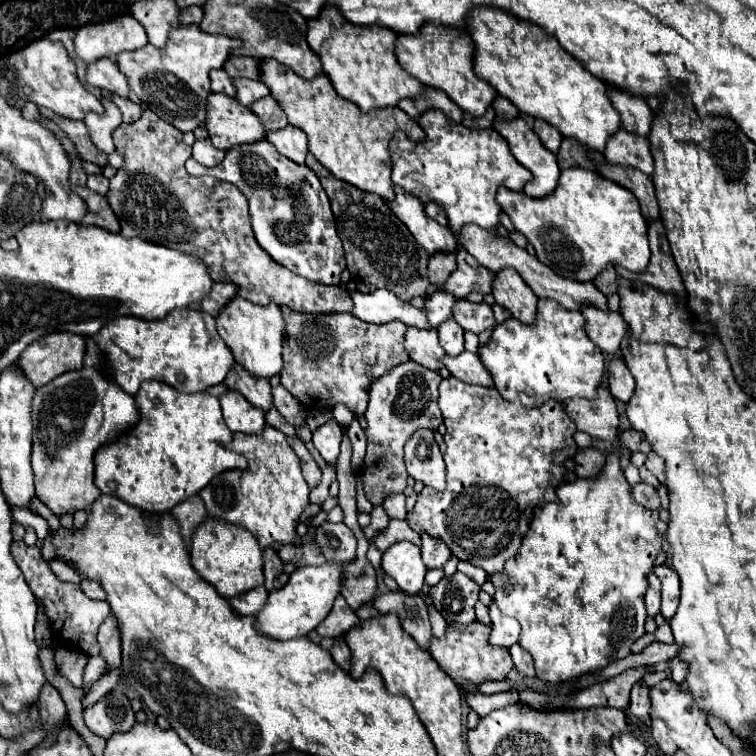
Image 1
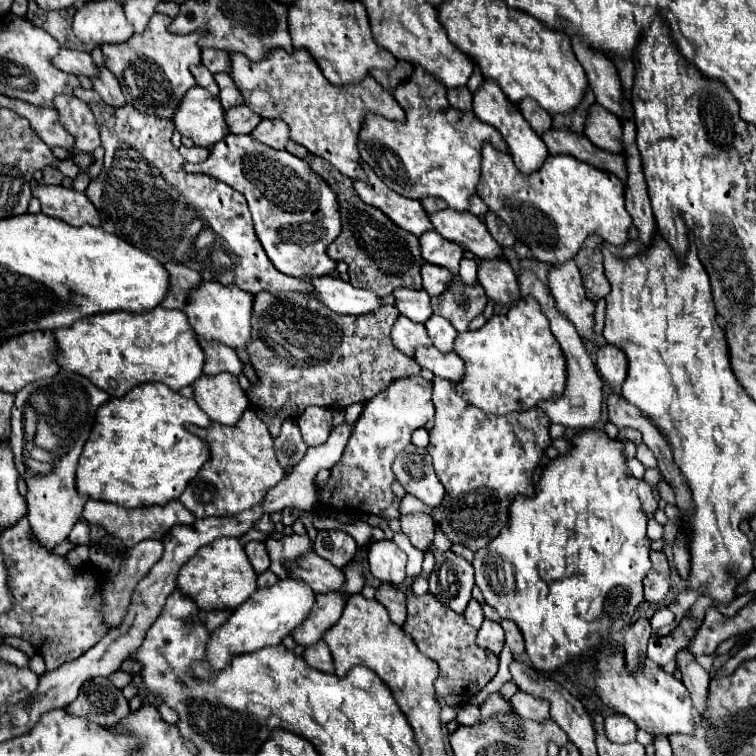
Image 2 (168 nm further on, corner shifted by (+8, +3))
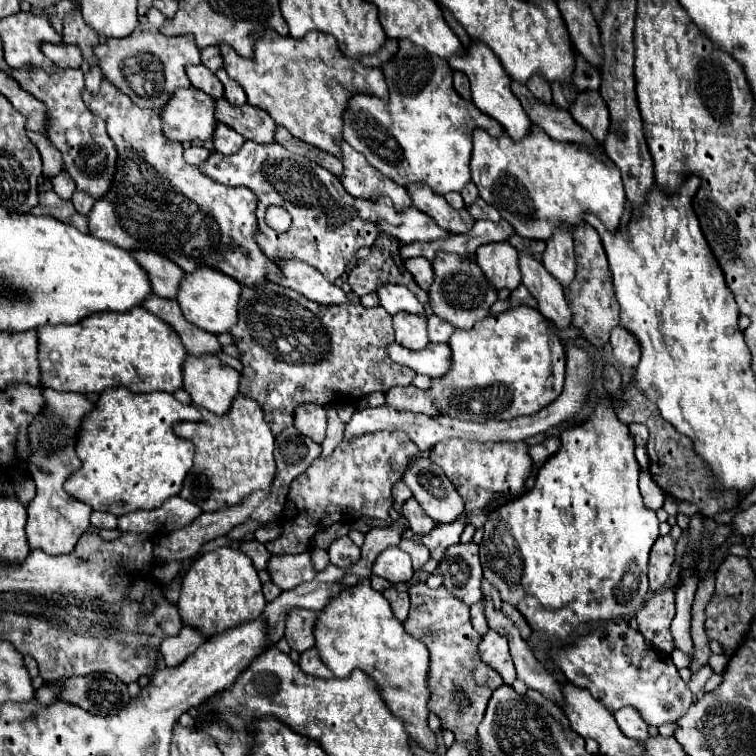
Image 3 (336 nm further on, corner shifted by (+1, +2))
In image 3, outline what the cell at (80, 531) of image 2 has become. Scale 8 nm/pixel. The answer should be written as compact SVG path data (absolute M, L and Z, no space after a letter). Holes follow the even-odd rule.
M93 511L91 515L91 525L97 529L115 529L117 527L117 517L113 513L101 513Z

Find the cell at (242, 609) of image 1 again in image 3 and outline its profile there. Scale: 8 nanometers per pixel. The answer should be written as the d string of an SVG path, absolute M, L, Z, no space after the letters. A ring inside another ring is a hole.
M183 627L175 637L167 637L161 643L161 655L165 659L165 665L177 667L191 653L195 653L197 647L203 643L205 643L205 637L199 631L195 631L191 627Z

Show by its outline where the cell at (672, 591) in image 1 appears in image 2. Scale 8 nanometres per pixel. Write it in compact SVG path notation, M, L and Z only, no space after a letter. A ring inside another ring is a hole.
M650 552L652 570L644 578L644 600L650 604L662 604L670 590L670 570L664 552Z

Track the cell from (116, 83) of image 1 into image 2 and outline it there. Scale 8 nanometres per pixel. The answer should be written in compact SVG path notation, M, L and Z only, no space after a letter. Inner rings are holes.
M60 50L60 54L52 60L60 70L74 74L74 76L88 76L96 78L98 76L98 66L94 64L92 56L88 52L78 52L78 50Z

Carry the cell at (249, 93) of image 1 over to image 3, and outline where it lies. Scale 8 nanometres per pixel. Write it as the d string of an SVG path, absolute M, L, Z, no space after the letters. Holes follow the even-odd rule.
M219 69L215 75L217 75L219 81L223 83L223 87L225 87L225 99L227 99L231 105L243 105L243 103L247 103L247 97L245 97L243 87L241 87L237 81L233 81L233 79L225 73L225 69Z

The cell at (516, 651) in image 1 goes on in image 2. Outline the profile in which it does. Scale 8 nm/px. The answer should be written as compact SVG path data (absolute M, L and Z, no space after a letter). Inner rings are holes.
M502 620L502 626L506 630L506 644L508 644L512 656L518 658L520 654L524 654L524 638L522 638L522 634L520 634L520 630L518 630L518 626L514 622Z

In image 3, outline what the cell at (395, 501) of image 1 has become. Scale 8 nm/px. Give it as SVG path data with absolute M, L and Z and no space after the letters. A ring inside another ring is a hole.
M473 541L451 545L439 563L439 571L445 577L443 587L447 587L455 597L467 605L481 601L483 573L479 563L479 547Z

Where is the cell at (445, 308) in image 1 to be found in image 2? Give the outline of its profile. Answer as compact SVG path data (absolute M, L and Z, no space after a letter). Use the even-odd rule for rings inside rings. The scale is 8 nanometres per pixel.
M398 288L394 290L394 296L396 296L396 308L400 310L400 314L410 318L412 322L426 322L432 316L432 304L430 304L428 292Z

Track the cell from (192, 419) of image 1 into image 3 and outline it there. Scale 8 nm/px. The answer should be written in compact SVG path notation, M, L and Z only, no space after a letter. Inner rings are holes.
M107 389L107 393L101 393L99 401L95 403L95 409L91 413L87 413L87 421L83 421L83 433L79 433L79 449L75 449L77 457L81 459L81 467L75 471L75 475L71 475L71 479L65 481L65 489L67 493L71 493L71 497L75 497L81 503L87 503L93 511L109 511L117 517L127 515L131 511L139 511L139 509L157 509L165 499L179 495L181 487L183 487L183 479L189 473L189 469L193 467L193 457L195 457L195 445L191 445L191 441L181 439L173 433L173 425L179 421L199 421L199 411L193 405L183 405L179 403L171 393L165 391L155 391L155 393L131 393L129 389Z

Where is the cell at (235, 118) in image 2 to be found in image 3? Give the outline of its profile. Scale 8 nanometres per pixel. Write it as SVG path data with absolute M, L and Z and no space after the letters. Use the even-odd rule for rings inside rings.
M217 123L215 127L215 133L213 133L213 149L217 153L225 153L225 155L233 155L241 149L243 145L243 137L239 133L235 133L231 127L223 125L223 123Z

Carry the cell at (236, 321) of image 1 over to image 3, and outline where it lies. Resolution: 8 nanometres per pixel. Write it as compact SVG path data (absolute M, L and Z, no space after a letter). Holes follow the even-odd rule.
M199 267L199 271L185 273L183 285L179 285L179 307L183 309L183 317L189 323L209 331L209 333L227 333L237 323L237 301L239 301L239 283L215 269Z

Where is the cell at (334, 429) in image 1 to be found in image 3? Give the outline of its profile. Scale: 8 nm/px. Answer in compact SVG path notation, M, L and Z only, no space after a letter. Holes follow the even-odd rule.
M313 403L297 405L295 413L293 413L293 425L305 437L309 437L317 443L323 443L327 417L325 417L325 411L323 411L321 405L313 405Z

